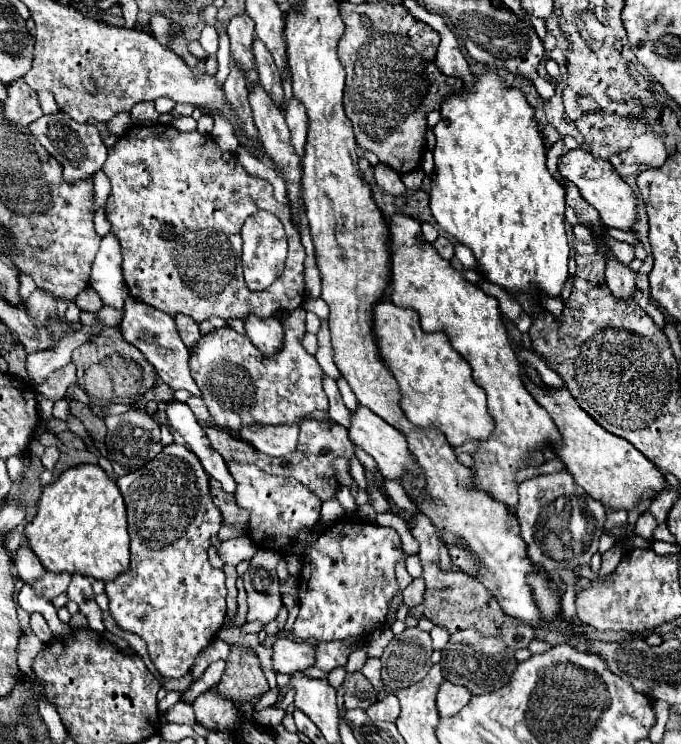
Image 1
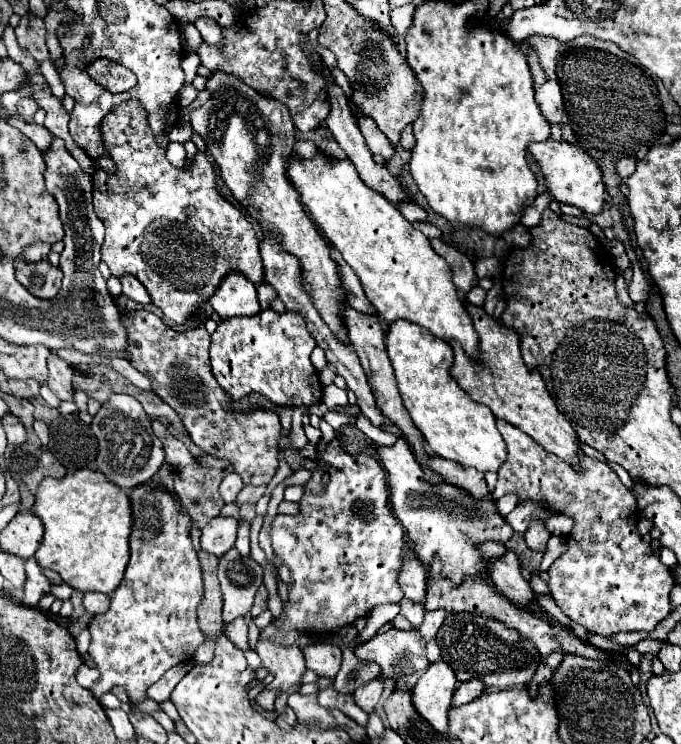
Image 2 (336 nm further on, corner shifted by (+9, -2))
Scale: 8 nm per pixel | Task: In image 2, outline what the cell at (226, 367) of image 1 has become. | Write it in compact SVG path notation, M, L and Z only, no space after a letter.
M264 309L256 317L234 317L218 323L218 329L210 335L212 373L234 401L258 391L274 405L310 407L322 399L322 385L310 363L314 347L316 341L310 337L300 313Z

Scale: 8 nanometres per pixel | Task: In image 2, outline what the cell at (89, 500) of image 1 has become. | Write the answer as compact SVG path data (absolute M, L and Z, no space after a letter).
M78 469L62 479L46 477L32 511L44 523L44 539L34 559L40 567L56 571L66 585L80 591L110 595L122 581L130 559L132 507L130 497L118 485L106 481L100 471Z

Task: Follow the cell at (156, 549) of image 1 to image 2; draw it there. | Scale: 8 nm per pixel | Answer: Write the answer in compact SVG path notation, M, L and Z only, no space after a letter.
M158 477L152 481L134 487L130 493L134 525L130 535L130 563L126 567L122 585L110 595L110 609L102 615L94 615L88 631L90 631L90 657L100 671L96 685L92 687L92 695L100 701L104 693L108 693L114 685L120 685L128 691L130 703L138 703L146 699L146 689L156 683L170 667L190 661L194 651L202 645L206 635L198 629L196 607L204 595L202 573L198 555L192 547L188 527L192 519L188 513L174 503L174 497L158 485Z

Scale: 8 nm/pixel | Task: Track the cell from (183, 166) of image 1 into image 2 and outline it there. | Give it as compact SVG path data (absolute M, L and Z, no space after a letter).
M136 99L116 105L116 109L104 117L102 139L118 167L114 175L106 175L100 169L92 175L94 209L106 227L102 261L110 267L112 275L134 275L146 287L152 303L176 325L182 325L202 301L210 299L226 273L238 271L252 283L264 281L256 231L244 213L216 191L214 165L206 153L198 151L194 165L188 169L172 167L166 159L166 151L156 145L148 125L148 115Z

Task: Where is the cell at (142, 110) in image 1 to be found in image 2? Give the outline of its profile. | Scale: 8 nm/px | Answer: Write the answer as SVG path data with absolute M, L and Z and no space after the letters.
M170 143L170 149L166 151L166 157L168 157L168 161L170 161L174 167L182 167L184 161L186 161L184 145L182 145L182 143Z

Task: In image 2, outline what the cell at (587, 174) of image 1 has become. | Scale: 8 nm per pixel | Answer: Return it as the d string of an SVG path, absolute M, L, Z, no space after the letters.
M548 137L546 141L542 143L532 143L528 147L530 155L536 159L542 175L544 175L544 181L546 181L546 189L554 195L556 201L564 201L564 203L570 203L582 211L588 211L588 213L600 213L602 211L602 205L604 205L604 181L602 181L602 173L596 165L596 161L586 153L582 151L578 145L572 145L564 139L556 141L552 137Z

